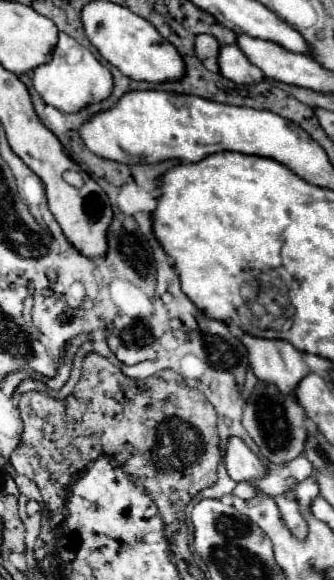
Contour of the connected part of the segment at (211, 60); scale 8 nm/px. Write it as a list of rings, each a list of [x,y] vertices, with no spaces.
[[[199,34],[195,38],[195,54],[207,66],[207,70],[217,72],[217,40],[209,34]]]

